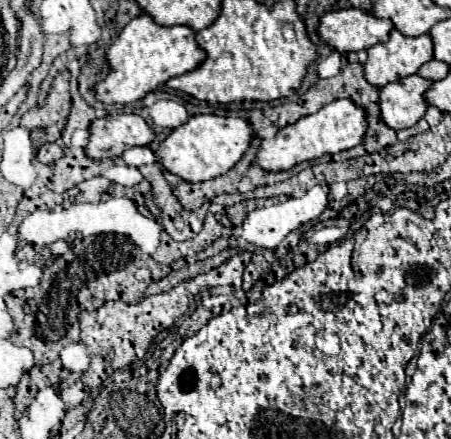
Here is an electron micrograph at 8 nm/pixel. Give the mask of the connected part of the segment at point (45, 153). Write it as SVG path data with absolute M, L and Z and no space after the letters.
M51 142L51 144L43 144L41 148L39 148L39 152L37 152L37 160L39 162L43 162L43 164L53 164L55 160L59 160L63 156L63 150L55 144L55 142Z

